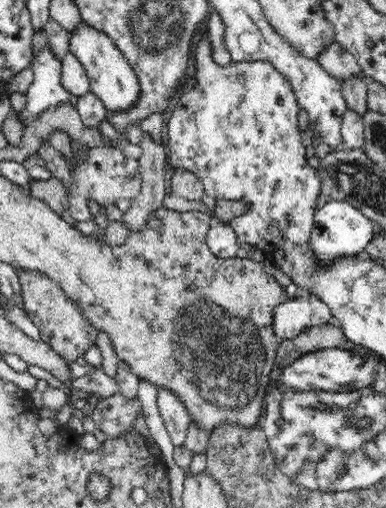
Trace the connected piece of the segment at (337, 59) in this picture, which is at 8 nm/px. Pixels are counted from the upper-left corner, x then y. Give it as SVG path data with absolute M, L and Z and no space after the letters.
M333 42L320 56L317 62L338 81L367 79L355 55L347 52L338 42Z

